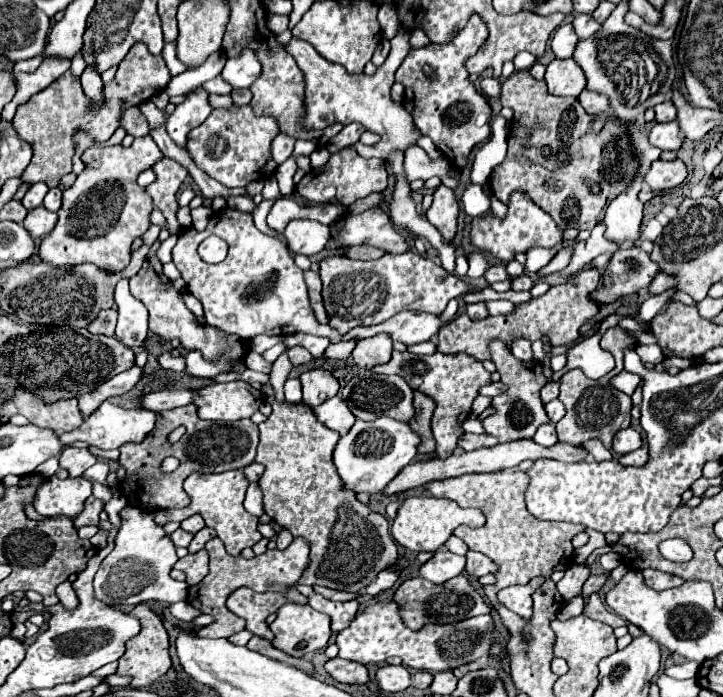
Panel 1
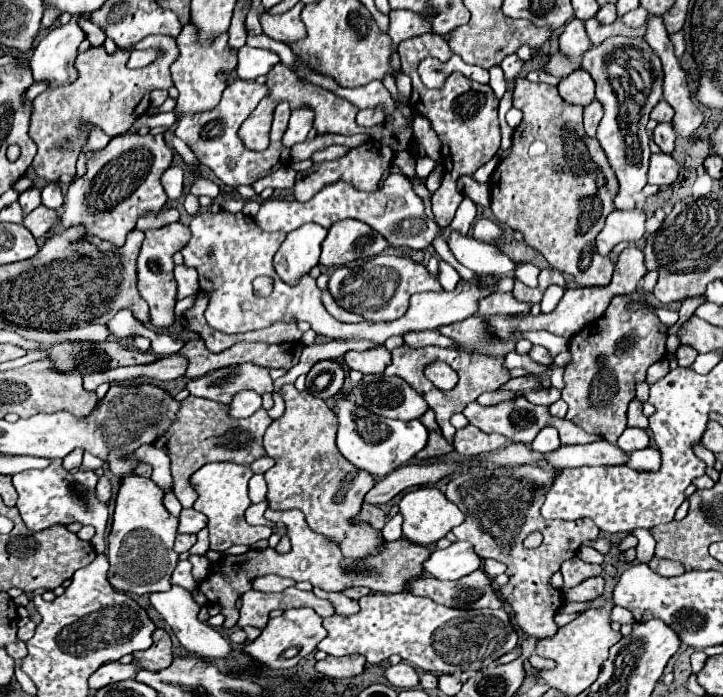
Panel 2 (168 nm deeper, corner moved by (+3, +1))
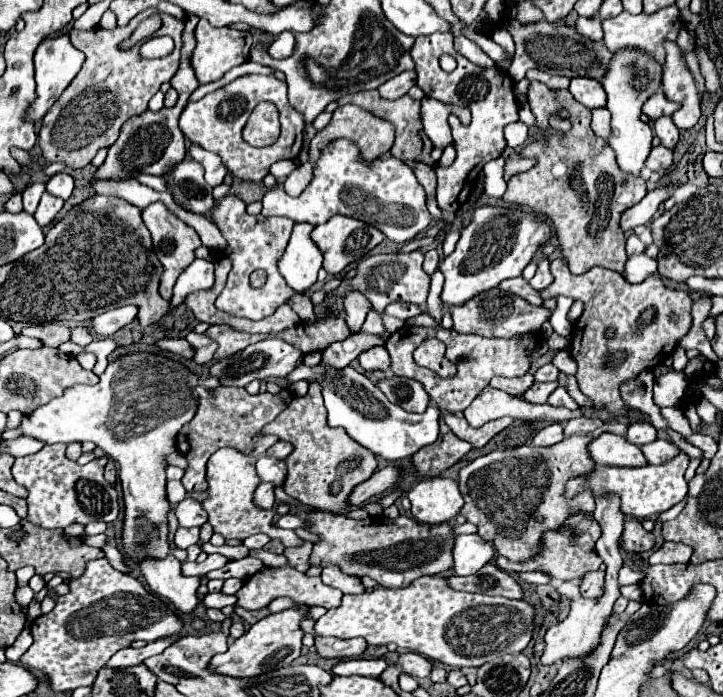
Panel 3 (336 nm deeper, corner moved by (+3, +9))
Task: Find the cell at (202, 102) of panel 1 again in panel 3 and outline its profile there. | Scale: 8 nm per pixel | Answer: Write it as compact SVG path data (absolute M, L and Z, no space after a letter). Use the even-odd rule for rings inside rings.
M200 19L196 27L196 41L192 67L202 85L220 79L232 67L248 61L254 43L252 31L234 31L230 27L216 29L206 23L206 19Z

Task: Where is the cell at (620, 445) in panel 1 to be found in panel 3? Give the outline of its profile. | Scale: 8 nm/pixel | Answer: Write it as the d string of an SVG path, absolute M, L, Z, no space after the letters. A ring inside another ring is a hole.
M636 421L630 425L628 433L626 433L626 439L634 445L644 445L644 443L652 443L658 435L656 435L656 427L648 421Z

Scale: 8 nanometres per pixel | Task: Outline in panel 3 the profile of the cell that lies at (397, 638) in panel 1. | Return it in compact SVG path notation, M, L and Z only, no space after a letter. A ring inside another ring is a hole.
M424 575L424 577L418 577L414 579L410 585L406 587L400 587L400 589L384 589L384 587L376 587L372 591L364 591L362 595L344 595L342 599L342 605L336 607L336 609L330 609L324 617L320 617L316 621L316 633L320 635L330 635L330 637L338 637L338 639L352 639L352 637L364 637L368 641L368 645L388 645L388 643L396 643L398 647L402 649L408 649L408 651L414 651L414 653L420 653L432 661L440 661L448 667L454 667L454 669L462 669L462 667L480 667L482 663L488 663L496 657L502 657L506 653L520 653L528 647L528 643L532 641L532 635L534 635L534 629L536 629L536 623L534 623L534 615L536 615L536 609L526 603L526 601L514 601L514 599L506 599L506 597L490 597L490 595L482 595L482 593L464 593L464 591L454 591L448 583L446 583L446 577L442 575Z

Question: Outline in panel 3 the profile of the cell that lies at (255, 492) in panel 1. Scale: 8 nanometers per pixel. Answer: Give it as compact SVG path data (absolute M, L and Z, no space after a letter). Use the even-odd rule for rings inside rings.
M260 457L256 463L258 475L262 483L270 481L274 485L282 485L286 479L286 461L284 459L274 459L274 457Z

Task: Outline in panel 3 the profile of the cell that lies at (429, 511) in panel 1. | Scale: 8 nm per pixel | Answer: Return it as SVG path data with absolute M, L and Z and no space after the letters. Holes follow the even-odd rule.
M446 477L424 479L406 495L412 503L412 517L428 525L452 521L464 505L458 483Z

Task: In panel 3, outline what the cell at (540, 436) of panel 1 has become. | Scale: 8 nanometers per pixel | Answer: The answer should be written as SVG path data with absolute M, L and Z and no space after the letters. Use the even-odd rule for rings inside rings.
M552 423L552 425L546 425L544 429L540 429L536 435L534 435L534 445L536 447L552 447L556 443L560 443L564 439L562 435L562 425L560 423Z

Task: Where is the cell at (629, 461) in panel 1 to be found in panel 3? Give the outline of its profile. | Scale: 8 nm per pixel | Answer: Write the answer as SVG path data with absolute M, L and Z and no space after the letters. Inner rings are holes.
M656 439L654 443L642 445L642 451L644 451L650 465L668 463L670 459L674 459L680 453L680 449L672 441L664 441L664 439Z

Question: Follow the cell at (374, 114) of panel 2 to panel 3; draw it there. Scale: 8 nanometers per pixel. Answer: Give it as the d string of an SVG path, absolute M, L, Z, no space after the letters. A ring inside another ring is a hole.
M404 71L404 73L388 79L384 85L380 85L378 91L384 99L398 99L408 93L408 89L414 85L414 79L416 79L414 71Z

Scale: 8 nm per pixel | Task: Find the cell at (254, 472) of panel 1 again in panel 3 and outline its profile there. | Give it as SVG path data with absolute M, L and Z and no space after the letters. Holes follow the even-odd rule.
M278 441L274 447L270 447L268 451L266 451L266 455L268 457L276 457L276 459L286 459L290 453L292 453L292 443L288 443L288 441Z

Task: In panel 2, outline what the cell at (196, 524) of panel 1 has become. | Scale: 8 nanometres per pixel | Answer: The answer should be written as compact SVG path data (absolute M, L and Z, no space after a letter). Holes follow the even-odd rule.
M192 395L186 397L184 401L180 401L180 409L178 409L178 415L174 417L174 423L162 435L164 447L172 461L172 479L174 479L172 491L184 507L178 517L180 519L178 533L198 533L208 523L208 519L202 513L188 509L196 501L196 491L190 487L190 481L188 481L190 475L194 471L198 471L202 465L214 463L214 461L250 465L252 461L260 459L264 455L262 435L270 423L272 423L272 419L266 415L264 409L256 411L254 415L250 415L246 419L230 419L226 415L226 405L222 405L222 403L192 397Z

